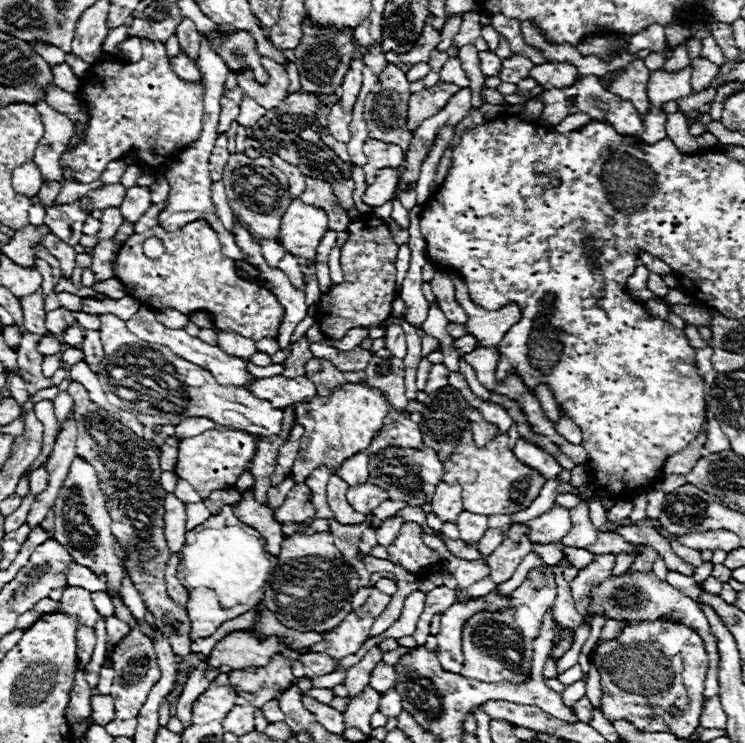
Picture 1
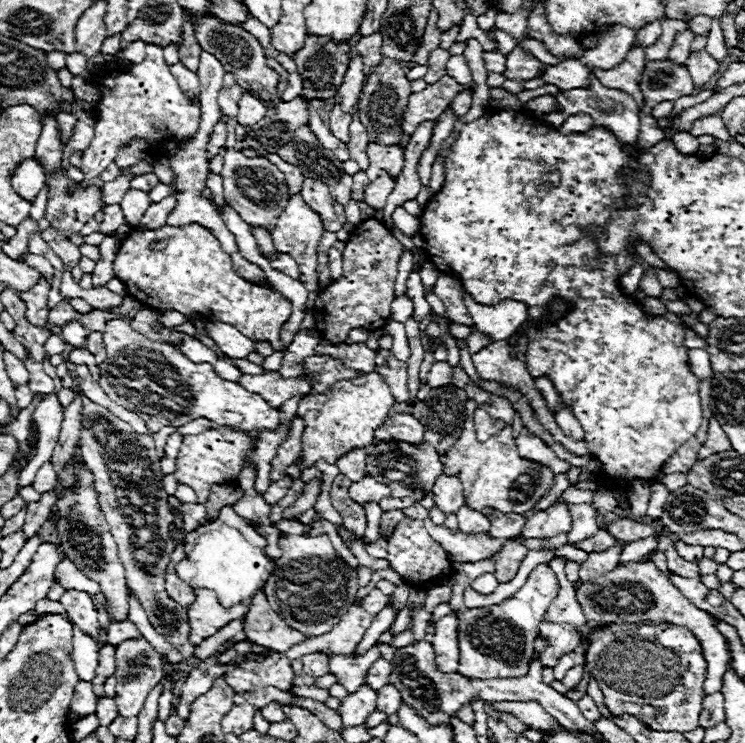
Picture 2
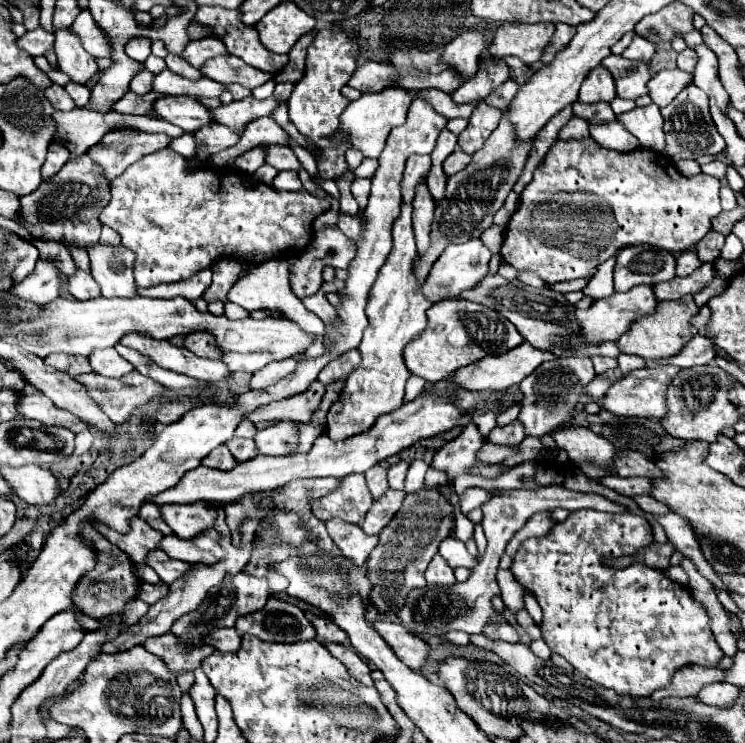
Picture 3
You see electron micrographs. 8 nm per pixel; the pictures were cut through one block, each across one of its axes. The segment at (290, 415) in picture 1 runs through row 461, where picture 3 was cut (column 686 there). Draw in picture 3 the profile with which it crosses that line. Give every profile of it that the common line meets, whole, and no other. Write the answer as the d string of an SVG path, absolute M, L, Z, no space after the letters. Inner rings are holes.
M688 250L688 252L682 252L680 256L676 258L676 276L686 277L688 274L692 274L694 270L698 270L702 266L696 250Z

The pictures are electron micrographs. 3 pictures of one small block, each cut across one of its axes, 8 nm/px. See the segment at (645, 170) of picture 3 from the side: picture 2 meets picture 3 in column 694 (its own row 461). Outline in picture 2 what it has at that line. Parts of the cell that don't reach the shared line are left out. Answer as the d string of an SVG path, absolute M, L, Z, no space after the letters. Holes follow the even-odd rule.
M204 430L196 436L184 436L180 452L176 456L176 480L180 484L186 484L194 488L198 496L198 504L204 504L208 500L208 490L212 484L224 484L232 482L238 478L242 464L246 462L248 454L252 452L252 438L246 436L244 432L234 432L234 430Z

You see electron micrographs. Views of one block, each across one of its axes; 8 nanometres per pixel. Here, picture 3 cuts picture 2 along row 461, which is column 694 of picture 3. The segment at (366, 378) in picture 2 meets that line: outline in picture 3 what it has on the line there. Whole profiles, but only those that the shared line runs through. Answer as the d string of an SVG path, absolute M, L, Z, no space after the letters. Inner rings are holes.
M684 296L680 300L670 300L670 302L660 302L656 312L652 316L636 320L630 330L618 340L620 352L624 354L636 354L644 360L668 360L676 356L690 338L698 334L696 326L692 326L692 318L698 314L698 306L694 304L692 296Z

